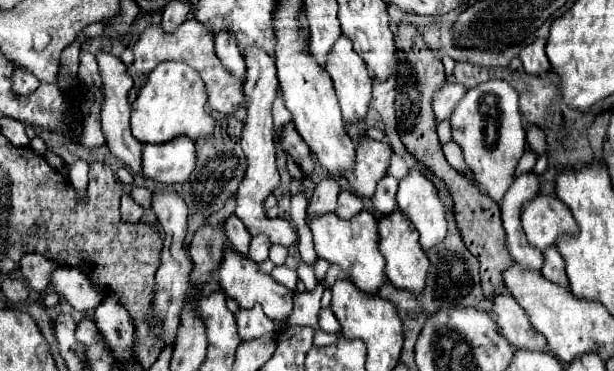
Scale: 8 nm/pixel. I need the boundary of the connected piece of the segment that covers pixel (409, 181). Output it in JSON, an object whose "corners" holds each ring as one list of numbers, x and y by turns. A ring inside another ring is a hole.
{"corners":[[409,169,407,175,399,181,397,205,419,231,423,249,441,243,447,233,447,209,429,177,417,169]]}

